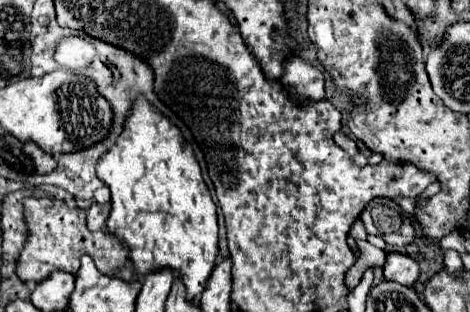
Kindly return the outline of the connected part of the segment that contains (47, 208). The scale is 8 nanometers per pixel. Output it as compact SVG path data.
M25 198L23 200L25 222L27 222L27 242L17 258L17 276L27 282L45 280L55 270L65 270L75 274L79 268L79 258L89 254L95 260L95 266L103 274L111 274L113 270L125 266L127 254L121 248L121 242L107 234L105 230L89 232L85 222L85 210L69 208L59 198Z

